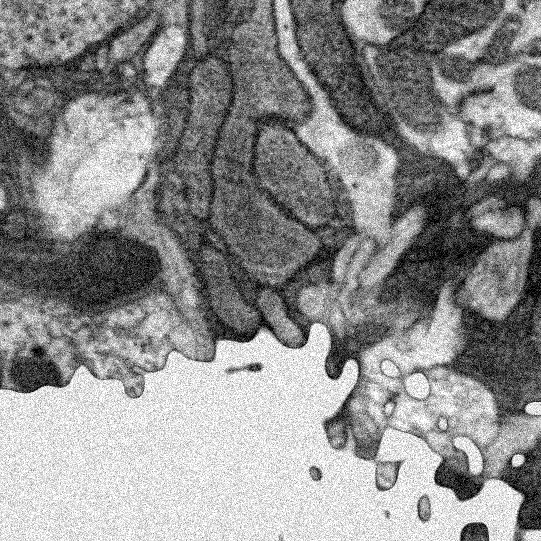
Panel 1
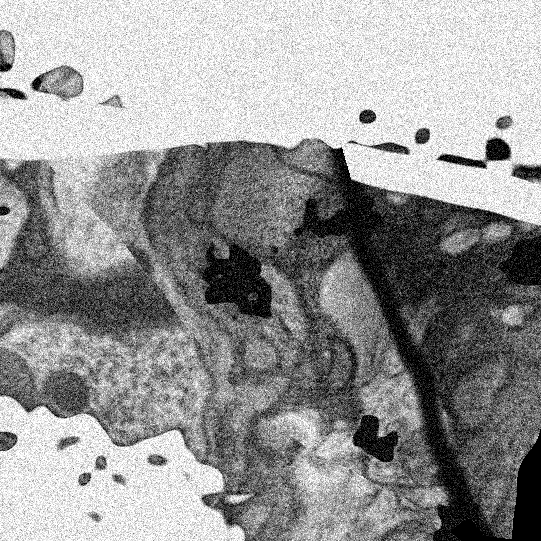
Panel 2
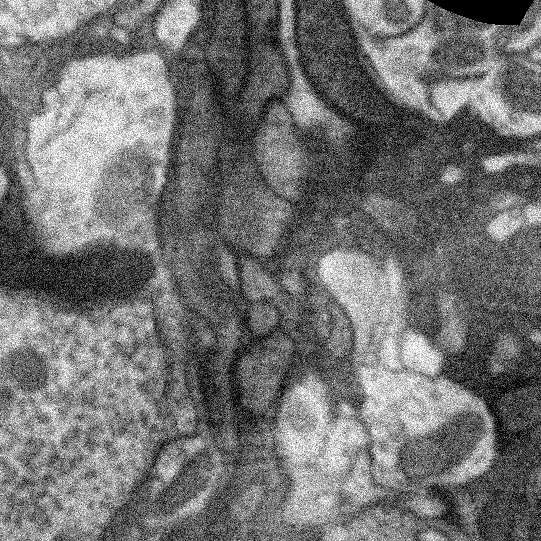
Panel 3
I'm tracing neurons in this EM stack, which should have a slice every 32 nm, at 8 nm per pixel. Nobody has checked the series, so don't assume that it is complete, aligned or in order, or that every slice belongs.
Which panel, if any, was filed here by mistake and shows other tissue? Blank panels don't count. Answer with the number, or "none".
none

